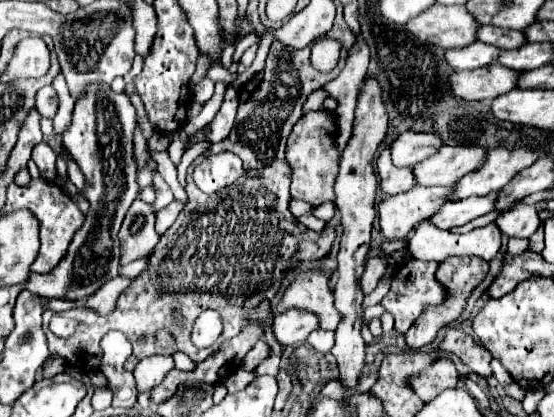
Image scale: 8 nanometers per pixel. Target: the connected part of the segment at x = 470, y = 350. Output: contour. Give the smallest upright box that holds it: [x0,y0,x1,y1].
[441,328,493,378]

